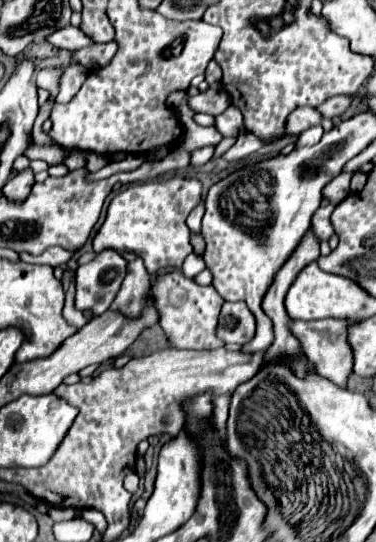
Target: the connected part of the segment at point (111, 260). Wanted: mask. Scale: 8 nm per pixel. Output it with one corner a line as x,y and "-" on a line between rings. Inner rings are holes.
115,250
99,252
89,264
77,268
77,310
93,310
95,316
109,310
127,274
127,260

